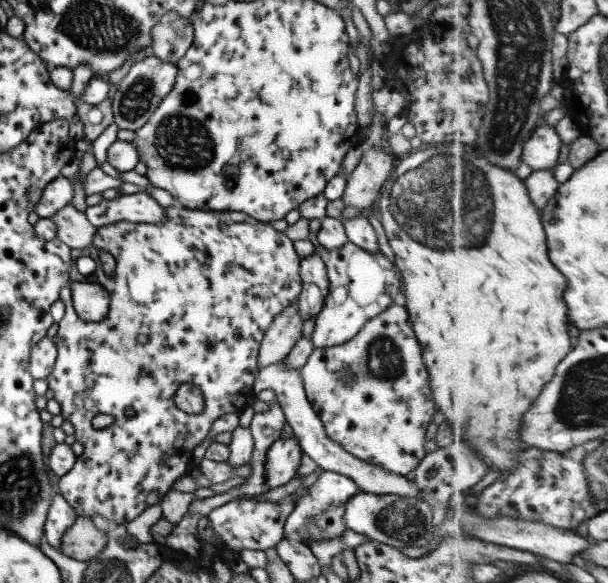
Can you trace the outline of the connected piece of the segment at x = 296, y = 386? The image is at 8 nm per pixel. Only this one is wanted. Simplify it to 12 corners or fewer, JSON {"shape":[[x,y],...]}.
{"shape":[[262,367],[252,393],[273,391],[302,453],[361,492],[421,500],[403,475],[328,438],[297,368]]}

